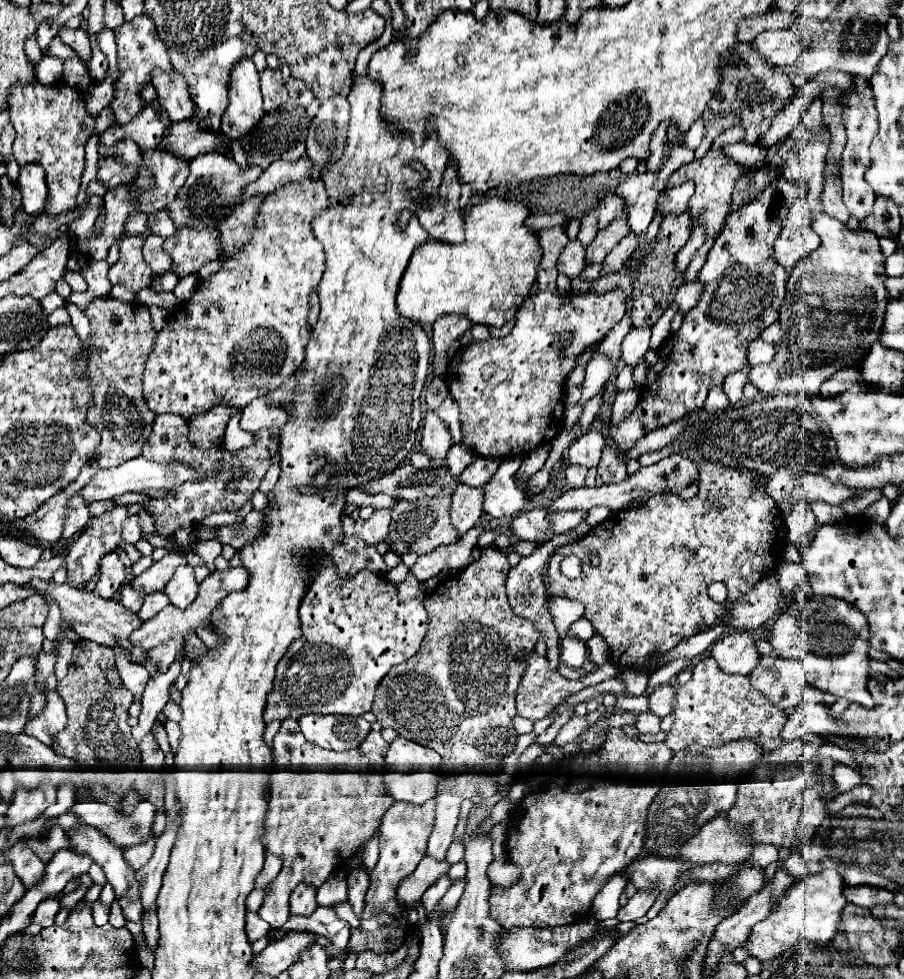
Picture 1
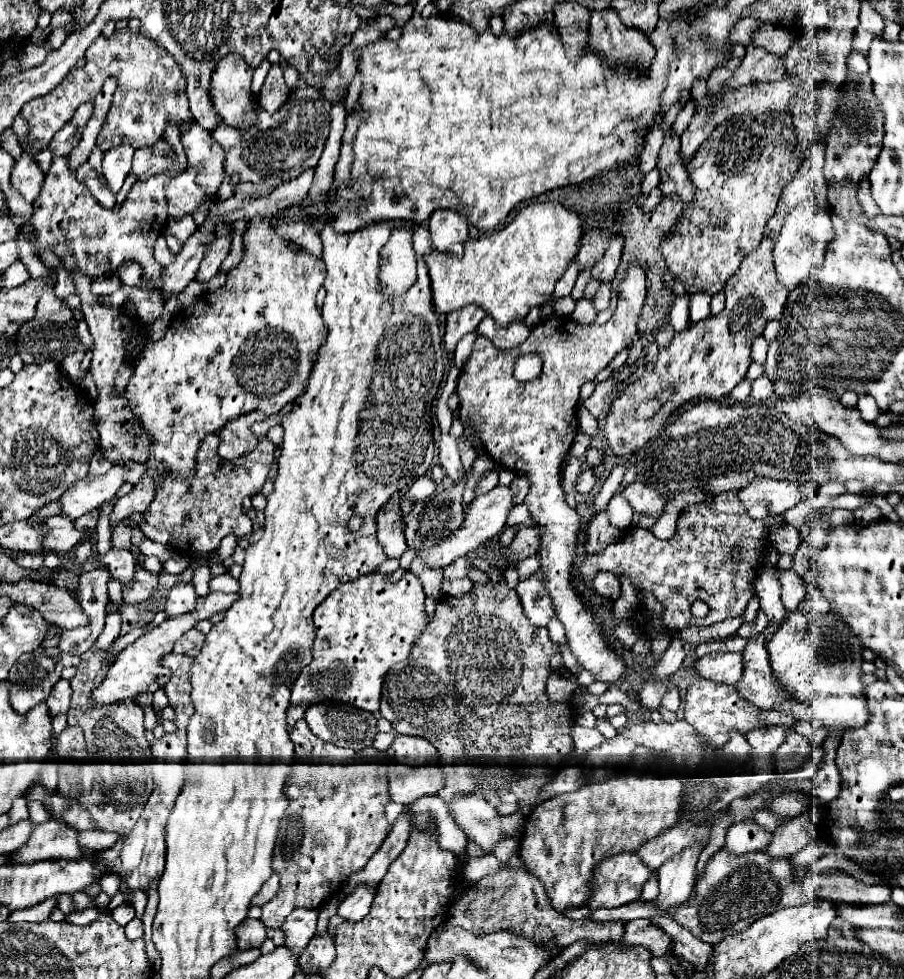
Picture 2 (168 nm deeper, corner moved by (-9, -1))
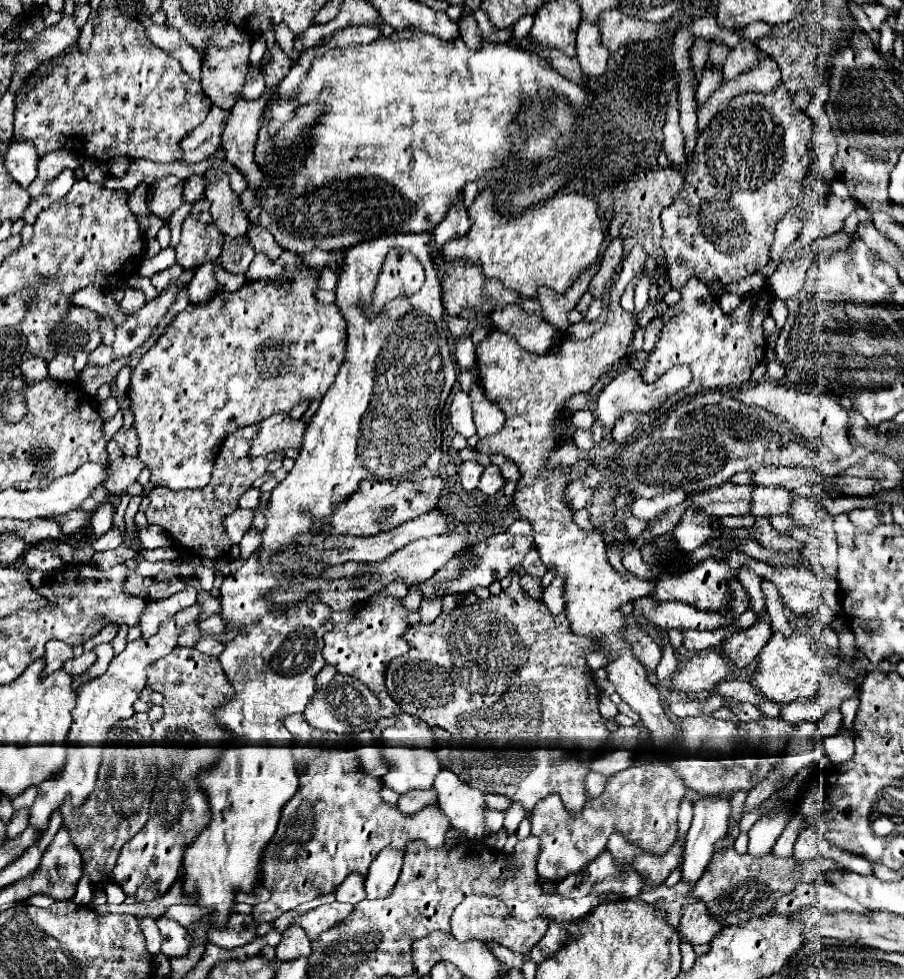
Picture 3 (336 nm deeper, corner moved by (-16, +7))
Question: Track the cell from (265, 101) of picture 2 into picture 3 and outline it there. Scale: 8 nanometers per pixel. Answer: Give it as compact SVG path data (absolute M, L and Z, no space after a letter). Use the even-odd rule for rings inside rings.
M284 54L284 56L278 56L274 62L266 62L266 68L264 68L264 76L266 76L266 86L272 88L276 86L286 74L288 70L292 68L292 60Z

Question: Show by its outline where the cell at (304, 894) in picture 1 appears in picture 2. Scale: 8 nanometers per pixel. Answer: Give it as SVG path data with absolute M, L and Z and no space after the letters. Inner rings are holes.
M293 910L281 926L285 934L285 946L289 952L299 958L301 950L317 932L317 910Z

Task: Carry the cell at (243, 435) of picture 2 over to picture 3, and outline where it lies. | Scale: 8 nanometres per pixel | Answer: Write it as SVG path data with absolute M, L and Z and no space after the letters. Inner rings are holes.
M278 412L264 418L258 424L258 434L250 444L250 456L266 456L272 450L286 450L286 448L300 448L302 434L306 422L292 420L288 414Z

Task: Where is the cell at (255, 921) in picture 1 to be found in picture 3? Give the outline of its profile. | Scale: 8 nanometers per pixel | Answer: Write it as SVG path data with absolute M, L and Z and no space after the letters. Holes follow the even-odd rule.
M234 914L224 930L212 930L210 942L220 948L238 948L256 940L256 920L250 914Z

